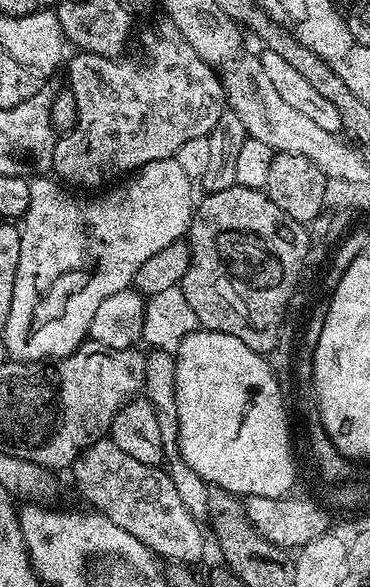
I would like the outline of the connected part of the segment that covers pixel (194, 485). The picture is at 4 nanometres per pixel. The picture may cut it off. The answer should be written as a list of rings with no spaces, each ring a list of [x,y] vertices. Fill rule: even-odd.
[[[151,349],[146,354],[144,364],[144,397],[150,401],[156,412],[156,421],[160,423],[160,440],[162,441],[162,456],[172,484],[176,486],[176,493],[181,503],[191,516],[197,520],[206,518],[208,512],[208,492],[210,486],[201,478],[192,473],[182,461],[178,452],[178,420],[174,417],[174,381],[176,380],[175,355],[162,350]],[[170,465],[170,466],[169,466]]]

